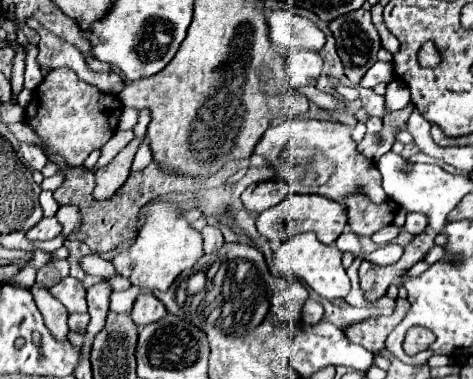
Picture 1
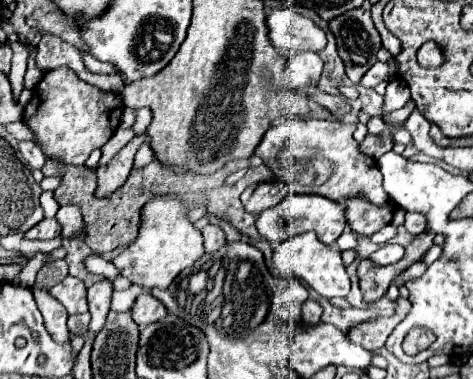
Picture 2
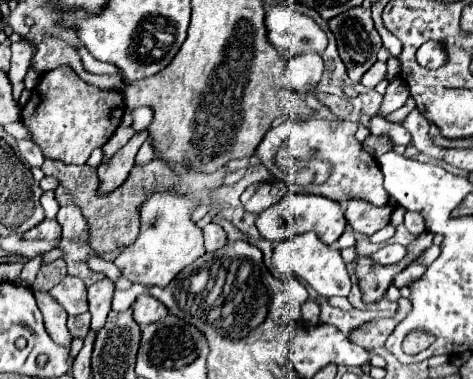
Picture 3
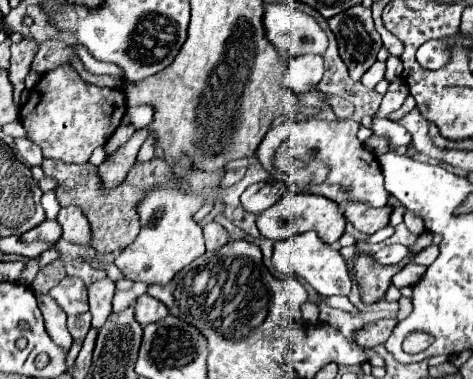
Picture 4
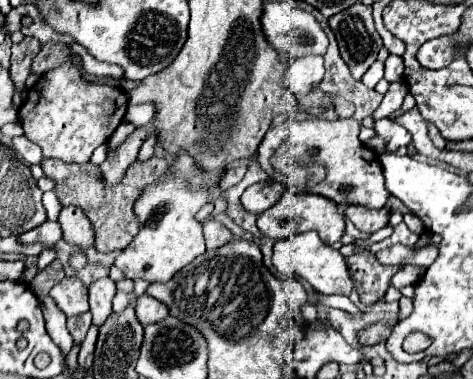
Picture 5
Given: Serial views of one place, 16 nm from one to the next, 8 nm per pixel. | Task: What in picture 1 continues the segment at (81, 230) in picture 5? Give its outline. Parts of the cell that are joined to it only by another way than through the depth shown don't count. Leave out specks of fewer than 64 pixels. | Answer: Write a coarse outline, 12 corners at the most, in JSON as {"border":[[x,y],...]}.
{"border":[[60,206],[58,222],[64,236],[80,226],[80,210],[76,206]]}

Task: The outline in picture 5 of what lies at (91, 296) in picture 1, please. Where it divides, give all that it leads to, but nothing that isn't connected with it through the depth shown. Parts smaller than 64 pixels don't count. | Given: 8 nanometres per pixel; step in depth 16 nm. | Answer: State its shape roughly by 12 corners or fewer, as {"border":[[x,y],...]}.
{"border":[[96,280],[88,286],[92,324],[102,326],[112,314],[116,282]]}

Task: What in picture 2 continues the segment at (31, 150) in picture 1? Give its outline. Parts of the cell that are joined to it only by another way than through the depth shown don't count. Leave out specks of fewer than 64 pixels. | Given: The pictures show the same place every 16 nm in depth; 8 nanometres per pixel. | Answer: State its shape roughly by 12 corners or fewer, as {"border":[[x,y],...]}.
{"border":[[20,142],[20,152],[30,168],[40,170],[46,156],[32,142]]}

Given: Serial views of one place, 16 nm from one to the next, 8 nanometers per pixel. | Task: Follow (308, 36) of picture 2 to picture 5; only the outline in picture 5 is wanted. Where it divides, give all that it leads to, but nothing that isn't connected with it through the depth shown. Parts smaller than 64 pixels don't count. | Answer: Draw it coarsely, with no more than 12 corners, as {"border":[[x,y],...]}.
{"border":[[266,2],[266,40],[288,58],[324,54],[316,18],[288,2]]}

